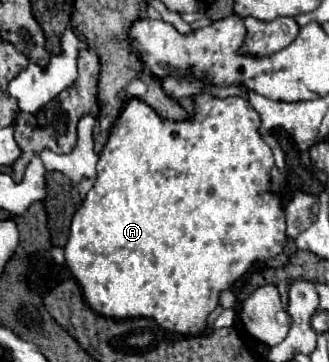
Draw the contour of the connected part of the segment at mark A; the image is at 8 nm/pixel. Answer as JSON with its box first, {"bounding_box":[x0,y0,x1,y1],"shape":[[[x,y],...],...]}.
{"bounding_box":[64,92,286,336],"shape":[[[208,92],[192,96],[194,108],[188,120],[184,122],[170,122],[160,118],[146,102],[132,98],[122,108],[118,120],[114,122],[110,130],[110,138],[100,152],[98,160],[98,178],[92,186],[92,190],[86,194],[84,202],[76,210],[72,218],[72,234],[68,236],[64,254],[66,254],[66,266],[72,272],[72,276],[82,286],[82,294],[90,308],[106,318],[154,318],[164,330],[180,336],[196,336],[204,332],[208,314],[218,306],[220,292],[230,290],[236,280],[240,280],[254,262],[266,262],[268,258],[274,258],[283,251],[286,239],[286,219],[280,200],[280,188],[285,180],[276,166],[274,156],[268,144],[262,140],[258,128],[260,128],[260,116],[256,110],[252,110],[250,102],[246,98],[216,98]]]}

